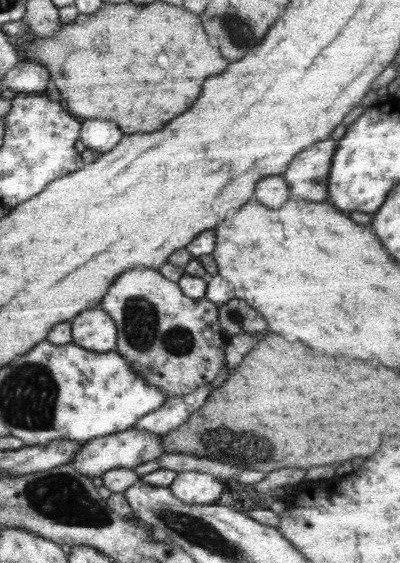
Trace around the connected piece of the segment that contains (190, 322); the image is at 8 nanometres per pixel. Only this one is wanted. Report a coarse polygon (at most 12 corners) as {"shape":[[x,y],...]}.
{"shape":[[160,270],[122,273],[101,308],[117,352],[167,399],[220,374],[217,302]]}

